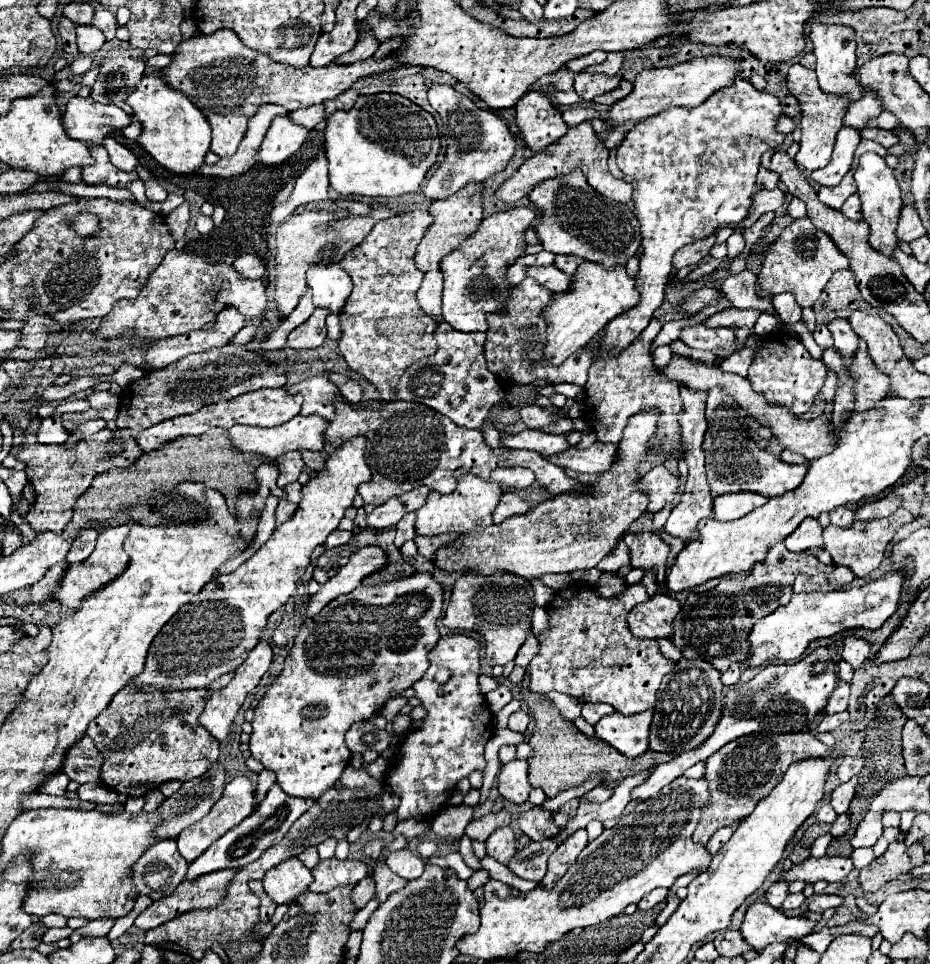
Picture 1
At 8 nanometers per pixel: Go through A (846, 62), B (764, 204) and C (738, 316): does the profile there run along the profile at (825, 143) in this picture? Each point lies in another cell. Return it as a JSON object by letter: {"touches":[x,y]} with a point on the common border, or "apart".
{"A":{"touches":[828,91]},"B":"apart","C":"apart"}

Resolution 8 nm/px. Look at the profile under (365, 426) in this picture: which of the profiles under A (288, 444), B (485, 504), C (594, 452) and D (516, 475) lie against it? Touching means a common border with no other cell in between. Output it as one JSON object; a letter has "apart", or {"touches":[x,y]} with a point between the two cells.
{"A":{"touches":[324,441]},"B":{"touches":[456,483]},"C":{"touches":[554,463]},"D":{"touches":[514,465]}}

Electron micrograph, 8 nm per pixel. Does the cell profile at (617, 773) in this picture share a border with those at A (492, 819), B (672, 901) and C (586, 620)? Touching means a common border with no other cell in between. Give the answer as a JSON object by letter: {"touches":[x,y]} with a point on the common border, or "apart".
{"A":"apart","B":"apart","C":{"touches":[528,687]}}

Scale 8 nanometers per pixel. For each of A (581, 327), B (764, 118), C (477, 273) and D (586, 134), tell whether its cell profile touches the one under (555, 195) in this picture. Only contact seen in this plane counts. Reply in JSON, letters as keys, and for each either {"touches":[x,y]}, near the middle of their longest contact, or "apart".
{"A":{"touches":[603,264]},"B":{"touches":[639,229]},"C":{"touches":[536,217]},"D":{"touches":[586,181]}}

